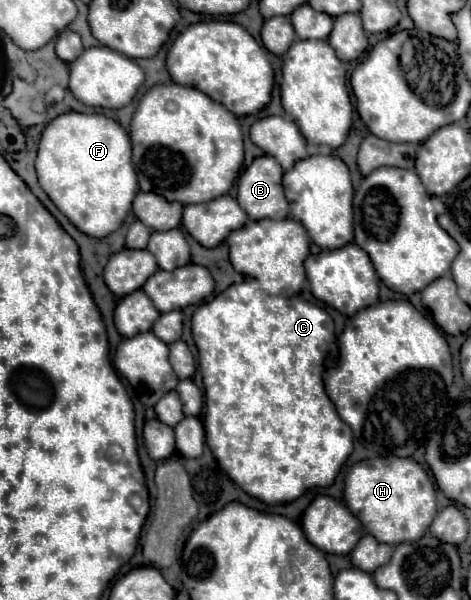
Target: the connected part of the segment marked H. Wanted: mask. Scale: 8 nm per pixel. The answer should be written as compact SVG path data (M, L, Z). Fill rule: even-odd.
M398 456L377 457L354 464L344 482L344 504L358 516L366 532L386 544L418 540L436 516L436 490L418 462Z

